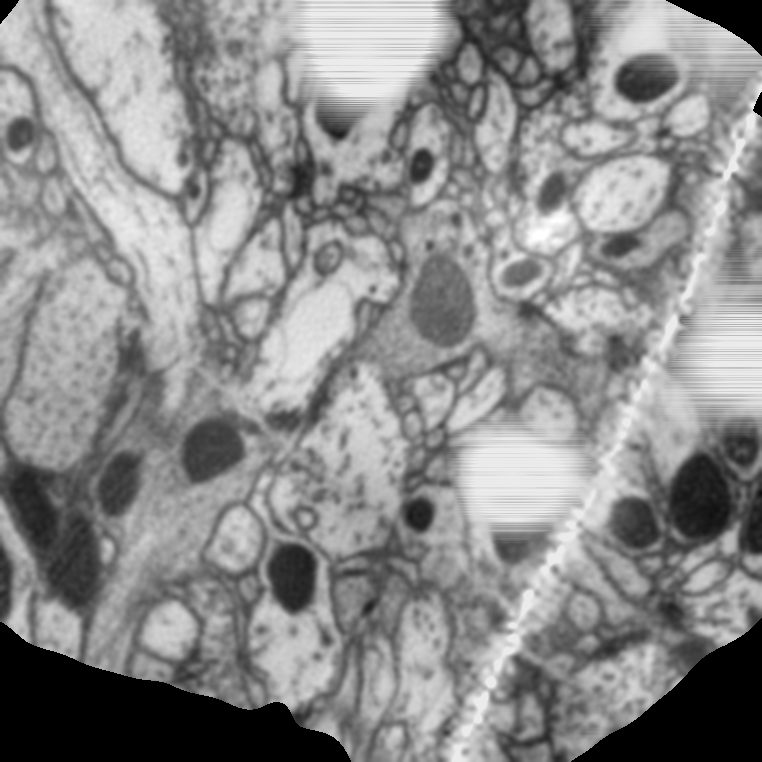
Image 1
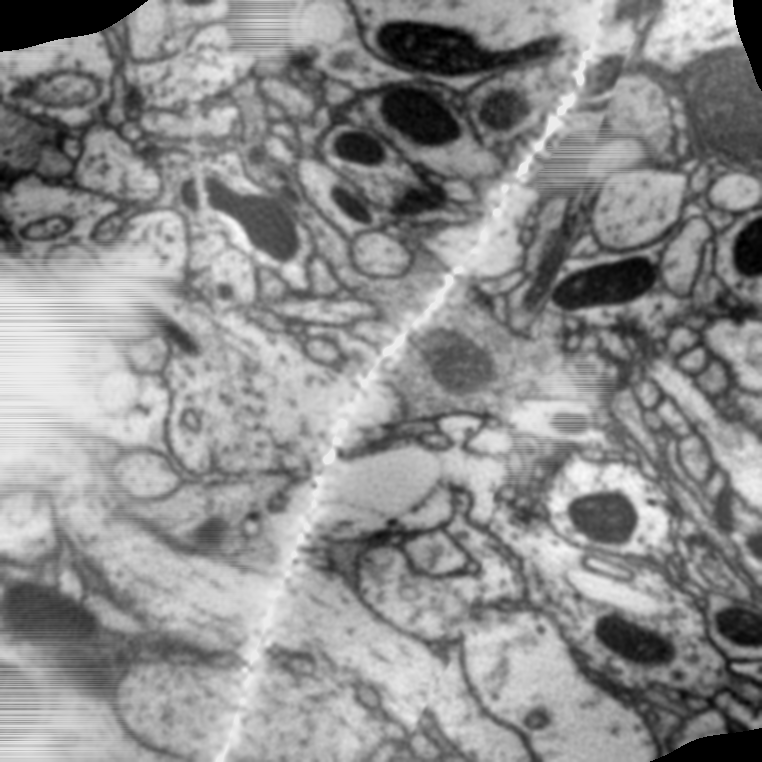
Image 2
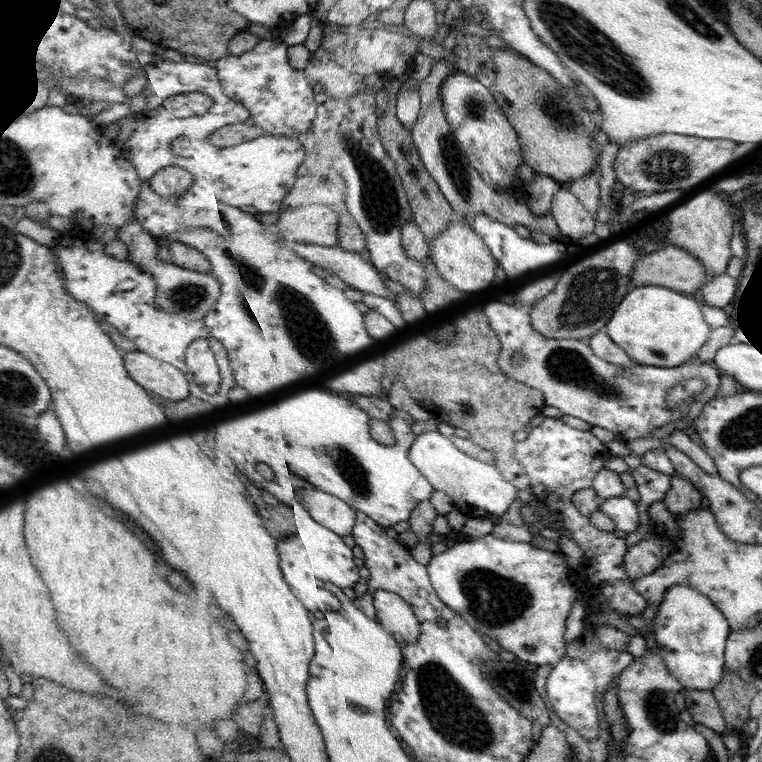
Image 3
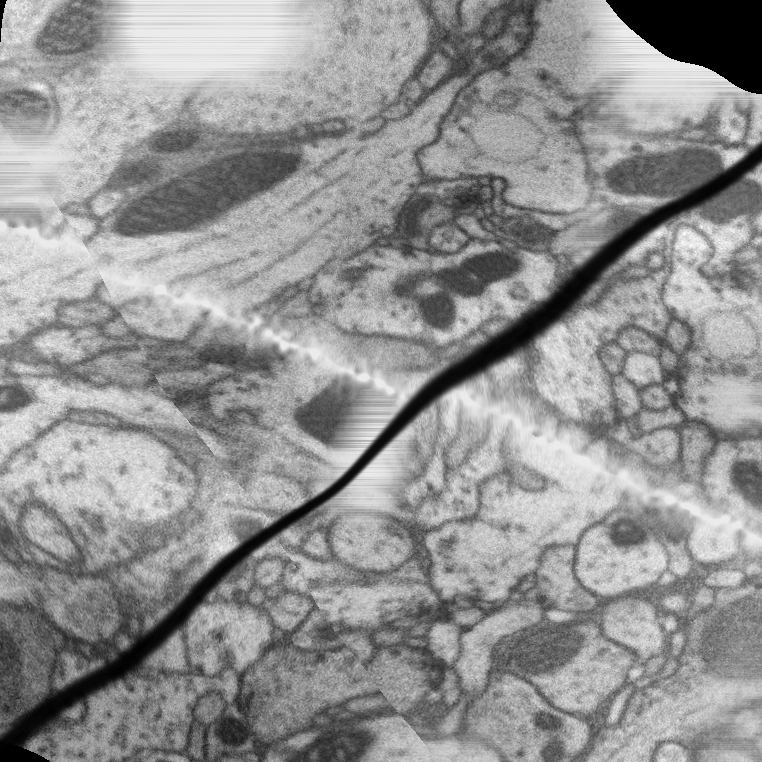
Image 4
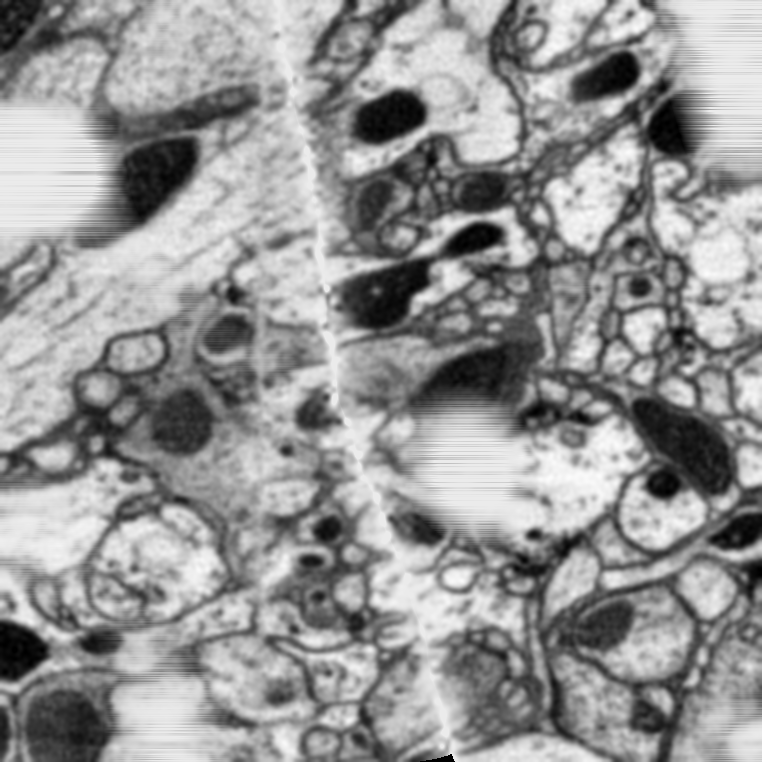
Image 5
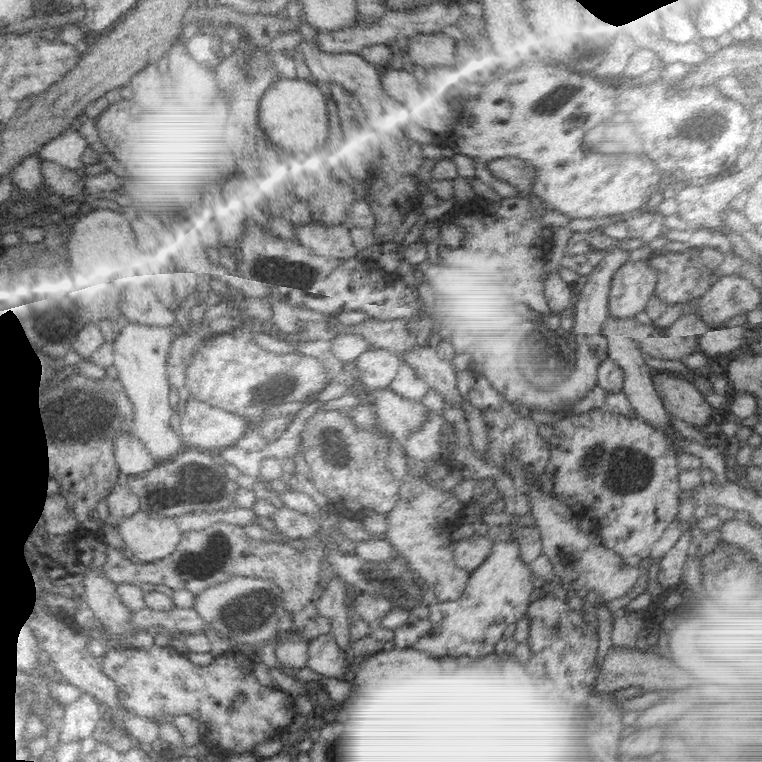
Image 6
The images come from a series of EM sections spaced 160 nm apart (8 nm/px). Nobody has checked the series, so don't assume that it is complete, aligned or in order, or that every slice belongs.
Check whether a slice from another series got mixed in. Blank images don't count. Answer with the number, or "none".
6

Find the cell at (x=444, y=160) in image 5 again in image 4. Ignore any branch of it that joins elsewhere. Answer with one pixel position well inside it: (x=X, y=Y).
(x=652, y=172)

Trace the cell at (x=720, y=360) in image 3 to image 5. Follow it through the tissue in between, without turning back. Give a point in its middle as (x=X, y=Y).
(x=756, y=468)

